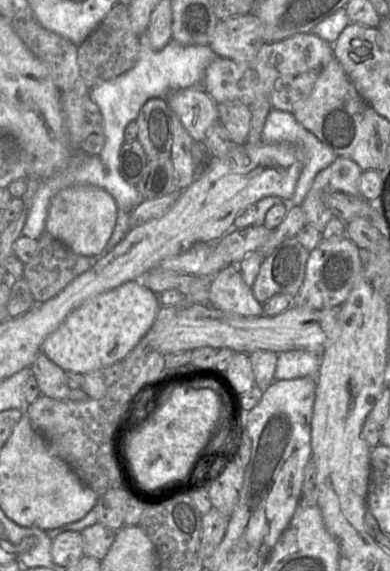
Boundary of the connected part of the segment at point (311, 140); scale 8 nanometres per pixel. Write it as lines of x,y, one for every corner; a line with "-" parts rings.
274,108
271,109
266,118
262,131
262,142
264,144
289,143
303,153
303,168
298,178
293,196
290,201
283,201
283,203
290,203
290,206
300,206
311,189
316,175
338,158
330,147
322,143
313,133
306,130
295,119
292,113

